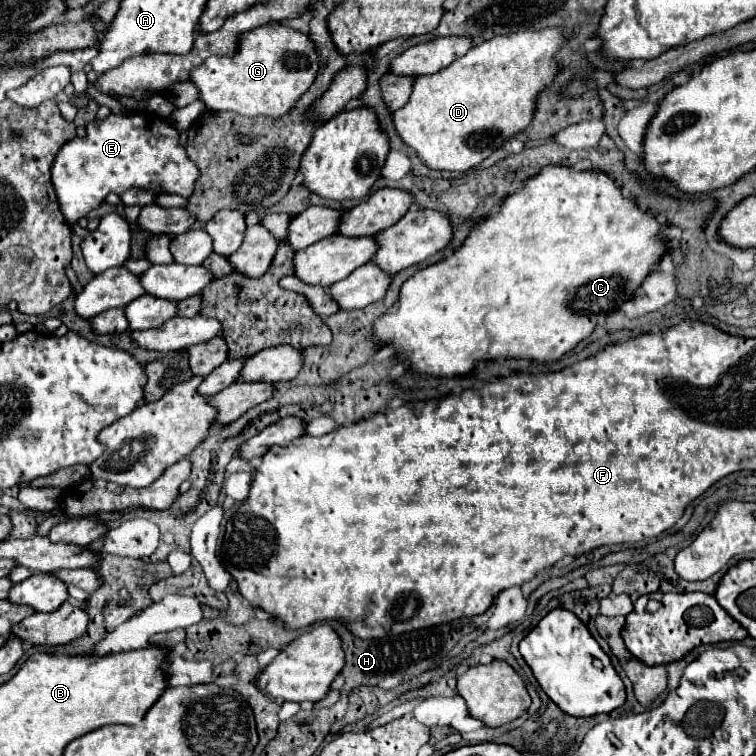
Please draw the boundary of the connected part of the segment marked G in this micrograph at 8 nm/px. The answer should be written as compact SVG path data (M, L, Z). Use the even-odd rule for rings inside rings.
M264 25L240 37L240 51L236 57L210 57L202 67L192 71L190 81L200 89L200 99L208 109L234 111L244 117L282 117L312 85L318 65L320 61L316 57L316 45L312 45L310 35L304 35L286 25Z

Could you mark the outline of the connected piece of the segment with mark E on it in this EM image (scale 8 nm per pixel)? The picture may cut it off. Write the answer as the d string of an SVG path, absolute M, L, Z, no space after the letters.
M136 111L136 113L126 113L124 117L120 115L108 115L104 121L92 121L88 123L88 135L74 137L68 141L56 155L54 165L52 165L52 183L60 201L60 209L66 217L68 223L76 223L80 217L96 209L110 191L114 193L124 193L130 187L140 187L140 189L154 189L154 191L164 191L164 193L176 193L182 197L190 197L194 191L194 183L200 175L198 167L188 159L186 149L178 143L178 133L166 121L164 117L152 113L152 111Z

